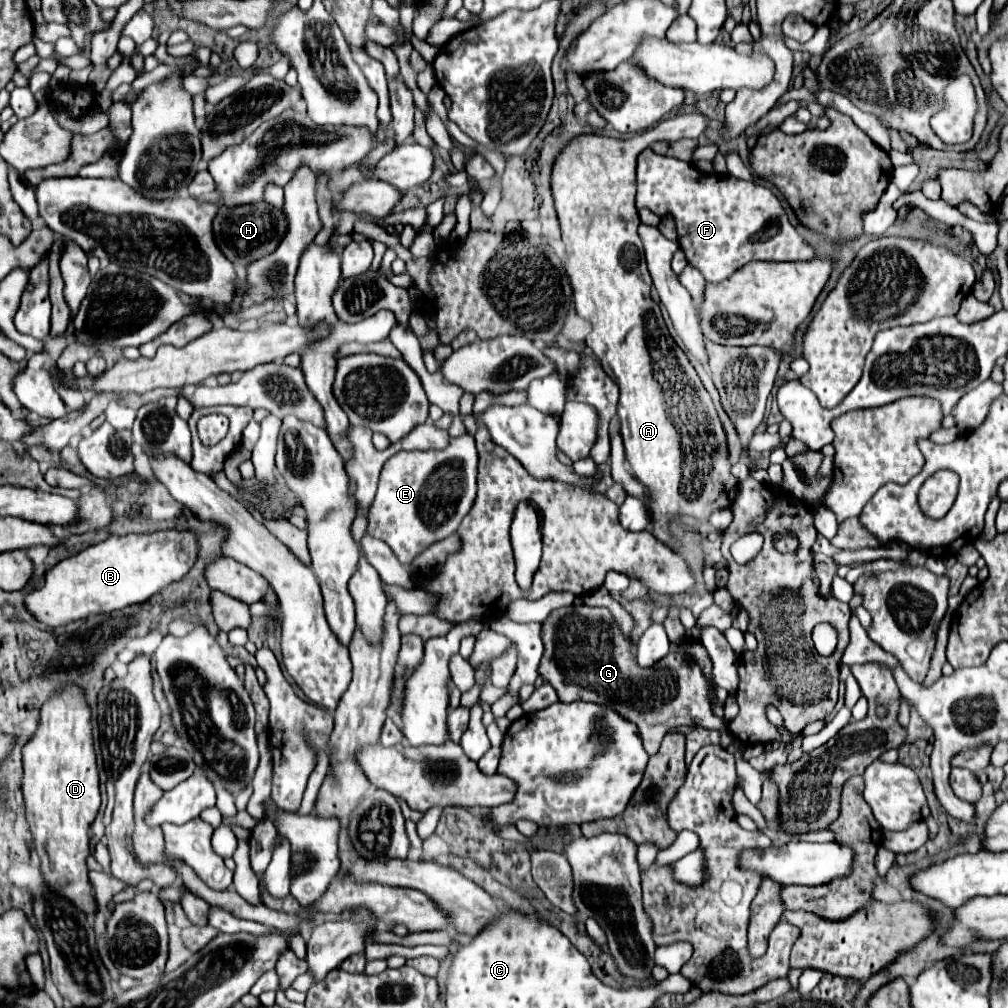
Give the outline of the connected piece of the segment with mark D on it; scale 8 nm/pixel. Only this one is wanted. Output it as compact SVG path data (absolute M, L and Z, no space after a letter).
M64 685L62 691L42 705L38 731L22 747L22 755L22 795L32 843L38 853L46 851L50 861L46 867L42 865L44 881L50 883L50 887L58 887L58 891L62 891L68 899L74 899L82 911L92 913L96 903L88 881L86 857L90 855L88 829L100 807L100 783L92 741L92 713L80 685Z

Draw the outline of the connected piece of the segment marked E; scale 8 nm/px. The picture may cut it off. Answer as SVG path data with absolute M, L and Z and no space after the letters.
M468 433L458 439L450 439L450 447L442 451L400 451L398 455L390 457L386 467L382 469L376 499L370 505L368 535L388 543L398 561L402 565L410 565L418 553L422 553L432 543L452 535L458 529L460 521L470 511L476 497L476 467L478 451L474 439Z

